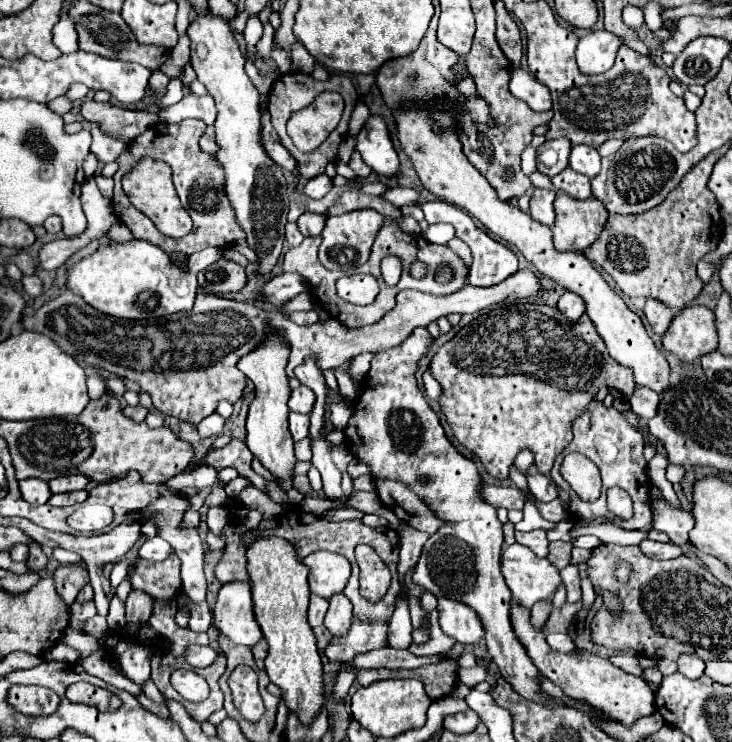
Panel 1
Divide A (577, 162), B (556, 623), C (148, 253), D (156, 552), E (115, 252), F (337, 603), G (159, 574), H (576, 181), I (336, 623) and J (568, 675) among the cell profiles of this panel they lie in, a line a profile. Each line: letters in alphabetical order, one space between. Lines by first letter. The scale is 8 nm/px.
A
B
C E
D
F I
G
H
J

